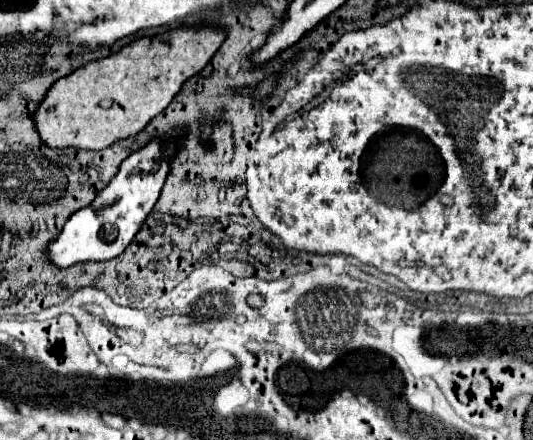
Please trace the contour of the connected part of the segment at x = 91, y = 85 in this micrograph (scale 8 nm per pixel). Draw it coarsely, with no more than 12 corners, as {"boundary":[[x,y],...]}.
{"boundary":[[217,29],[137,39],[61,77],[31,117],[53,149],[133,137],[209,63]]}

